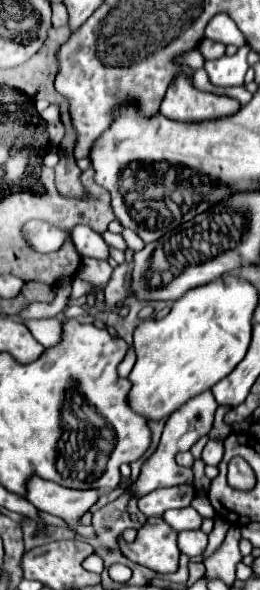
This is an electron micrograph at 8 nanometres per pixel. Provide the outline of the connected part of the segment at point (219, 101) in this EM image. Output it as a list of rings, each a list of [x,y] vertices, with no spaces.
[[[176,77],[168,89],[160,113],[168,119],[182,123],[202,123],[212,119],[230,117],[240,111],[240,103],[226,95],[202,93],[188,77]]]

